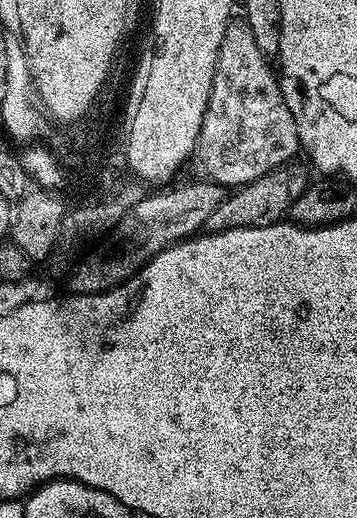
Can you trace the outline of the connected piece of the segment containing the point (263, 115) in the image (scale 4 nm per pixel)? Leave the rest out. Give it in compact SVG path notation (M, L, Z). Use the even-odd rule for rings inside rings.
M242 18L228 20L225 38L221 38L221 50L217 54L213 86L201 122L199 140L195 144L197 160L199 156L204 170L207 171L204 173L218 184L248 184L250 180L256 180L274 168L282 168L284 164L294 161L295 151L300 151L297 122L293 122L293 114L289 114L289 106L285 106L283 91L279 89L279 77L271 64L272 61L253 39L253 30L249 30L247 21Z

